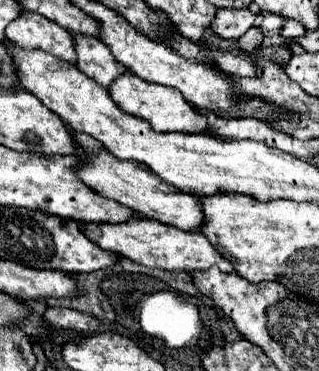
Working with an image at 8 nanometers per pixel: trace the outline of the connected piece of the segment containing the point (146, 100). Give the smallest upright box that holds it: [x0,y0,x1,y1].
[109,72,207,134]

